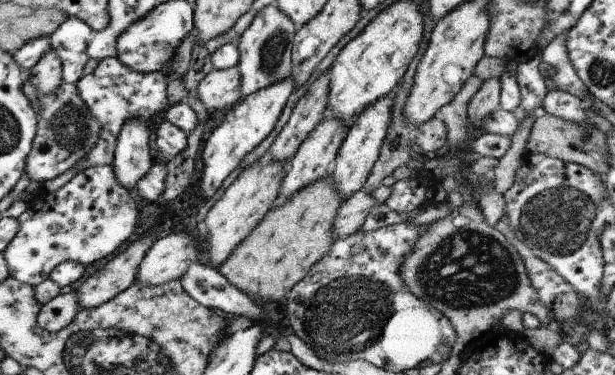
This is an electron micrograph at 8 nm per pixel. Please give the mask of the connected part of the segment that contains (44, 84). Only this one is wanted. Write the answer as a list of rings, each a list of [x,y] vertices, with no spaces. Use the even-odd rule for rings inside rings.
[[[47,49],[39,61],[29,69],[29,83],[43,95],[53,93],[61,84],[61,64],[53,49]]]

